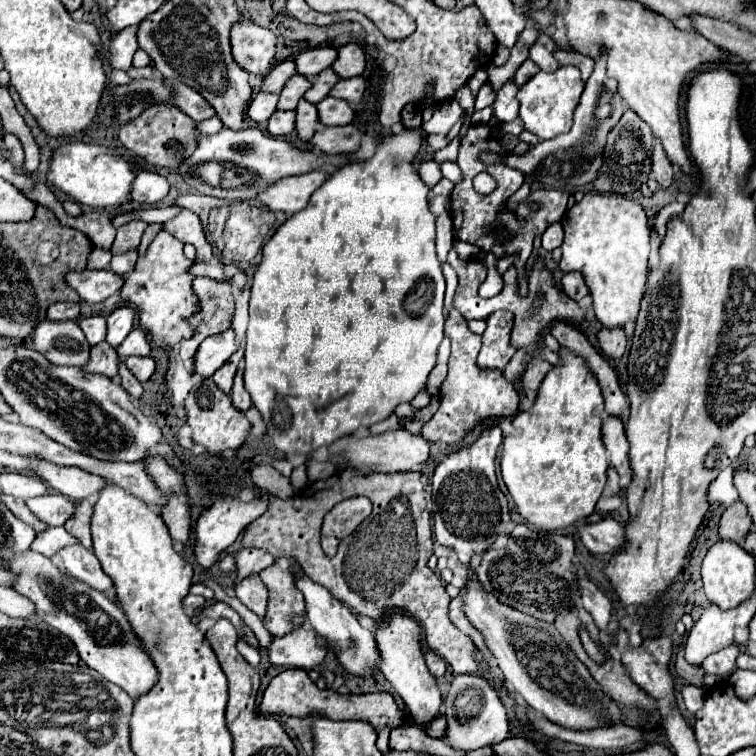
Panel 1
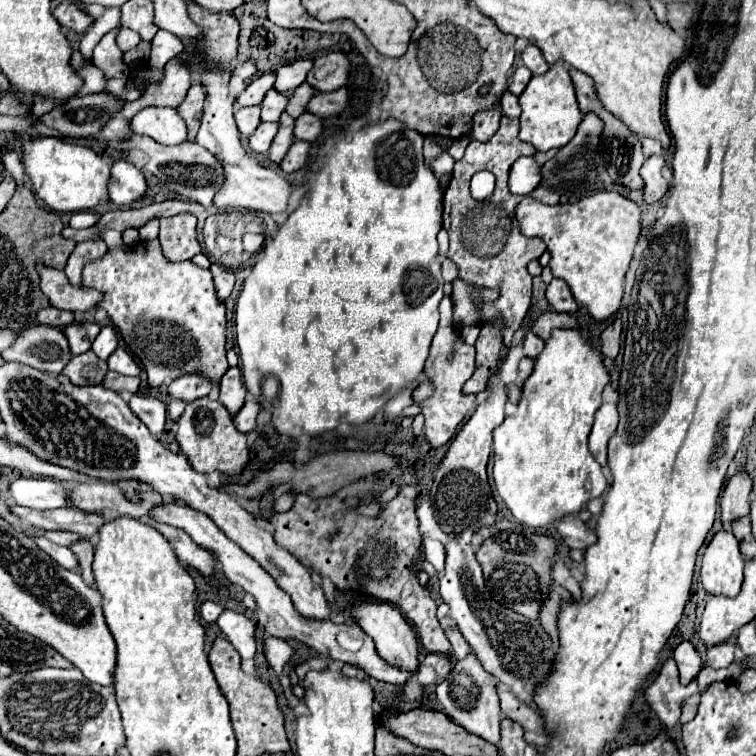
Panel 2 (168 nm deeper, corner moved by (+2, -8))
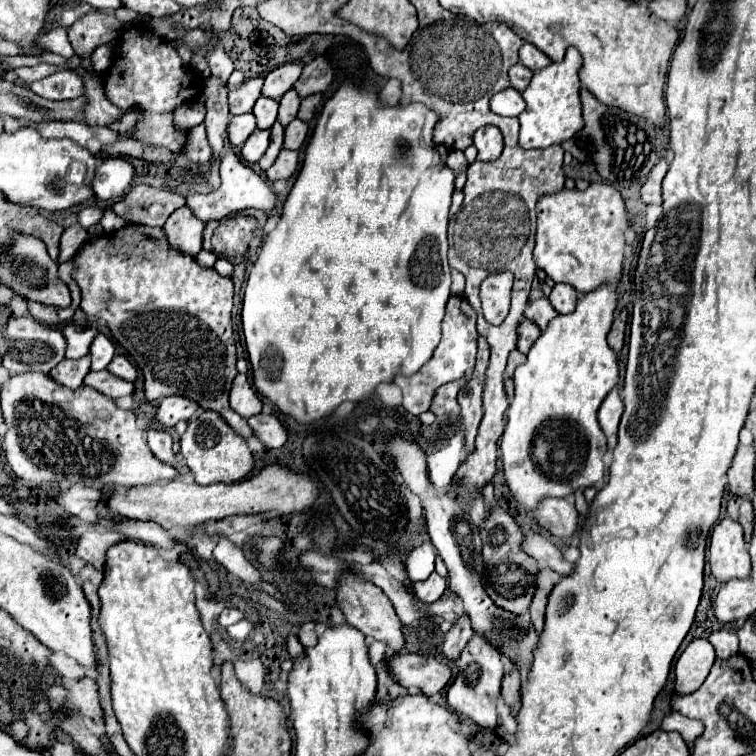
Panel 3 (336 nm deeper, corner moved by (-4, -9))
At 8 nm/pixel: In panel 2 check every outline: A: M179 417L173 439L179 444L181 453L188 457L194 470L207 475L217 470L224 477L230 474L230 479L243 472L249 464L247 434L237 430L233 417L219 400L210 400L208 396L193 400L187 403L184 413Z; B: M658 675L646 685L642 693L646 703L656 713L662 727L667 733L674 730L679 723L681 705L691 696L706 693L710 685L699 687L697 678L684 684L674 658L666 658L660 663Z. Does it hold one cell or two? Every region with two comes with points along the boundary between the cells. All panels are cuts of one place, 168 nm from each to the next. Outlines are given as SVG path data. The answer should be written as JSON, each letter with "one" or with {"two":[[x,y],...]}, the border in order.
{"A":"one","B":"one"}

